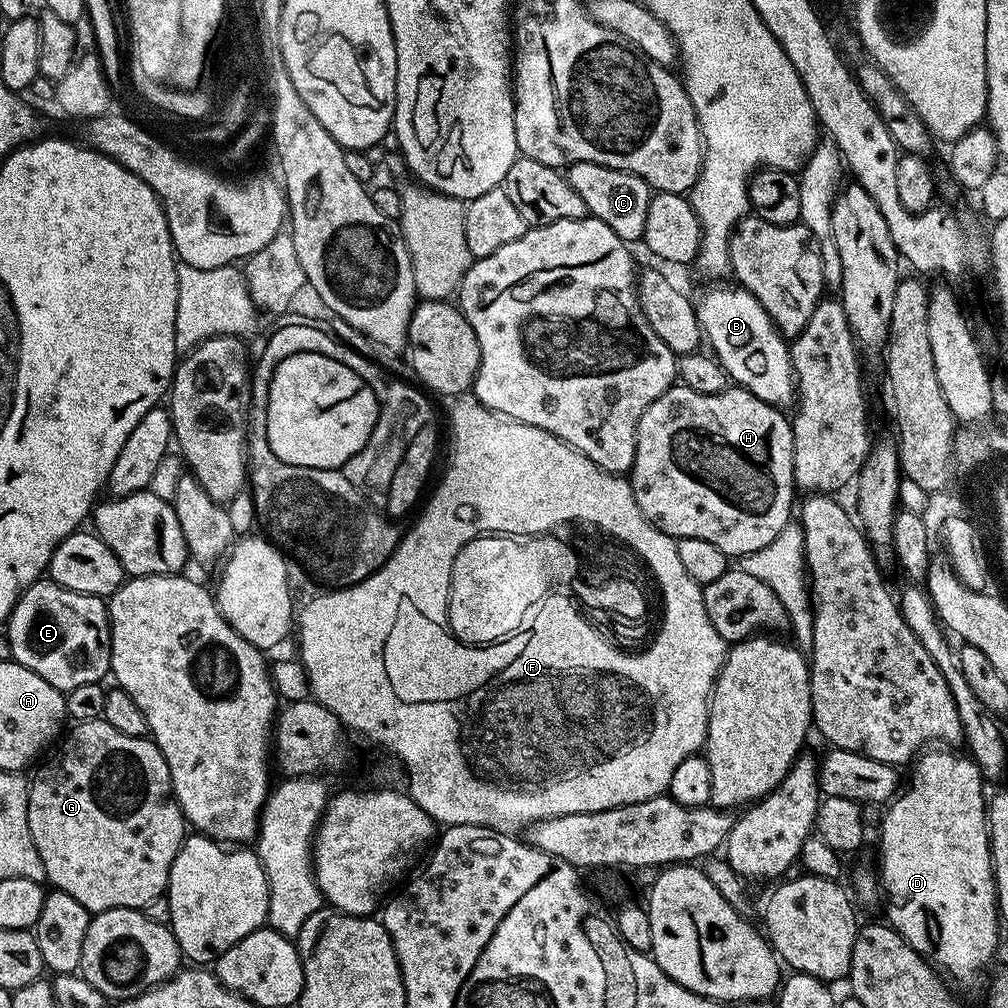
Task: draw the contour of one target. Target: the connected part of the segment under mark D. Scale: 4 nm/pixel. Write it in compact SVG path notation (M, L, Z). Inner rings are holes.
M936 750L925 751L911 765L908 789L905 792L903 789L887 805L888 813L880 824L878 880L883 895L884 892L888 895L887 923L919 956L930 957L931 963L957 989L974 988L980 982L984 967L996 956L1002 931L992 867L992 841L988 835L986 784L971 755L959 756L956 750L932 751Z

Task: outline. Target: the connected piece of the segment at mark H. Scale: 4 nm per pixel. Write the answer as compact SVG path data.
M683 386L667 388L642 414L638 422L638 434L636 435L636 449L634 450L634 462L630 473L630 483L634 490L634 498L638 502L638 510L658 530L662 530L667 536L676 540L682 538L702 538L705 542L711 542L718 546L718 550L725 552L729 558L739 558L762 550L793 519L794 504L792 508L792 492L797 491L796 479L794 478L794 434L792 433L791 419L783 416L781 409L774 404L762 402L754 394L750 394L745 388L730 386L724 392L718 394L698 394L694 390Z

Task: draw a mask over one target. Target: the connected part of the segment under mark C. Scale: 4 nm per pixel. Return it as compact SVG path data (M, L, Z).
M578 162L569 164L566 175L570 186L574 186L574 191L586 202L588 214L595 216L597 220L606 222L618 238L625 242L639 241L646 230L646 214L650 210L654 192L649 188L646 181L638 178L629 172L607 168L594 162Z

